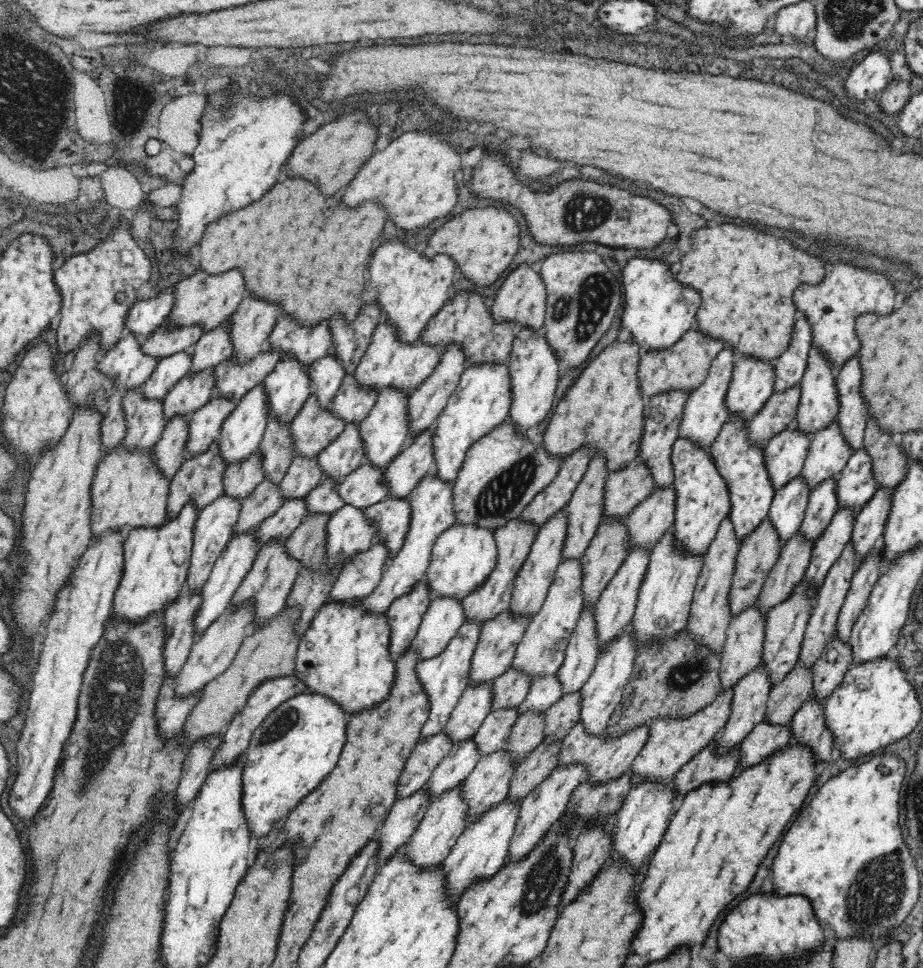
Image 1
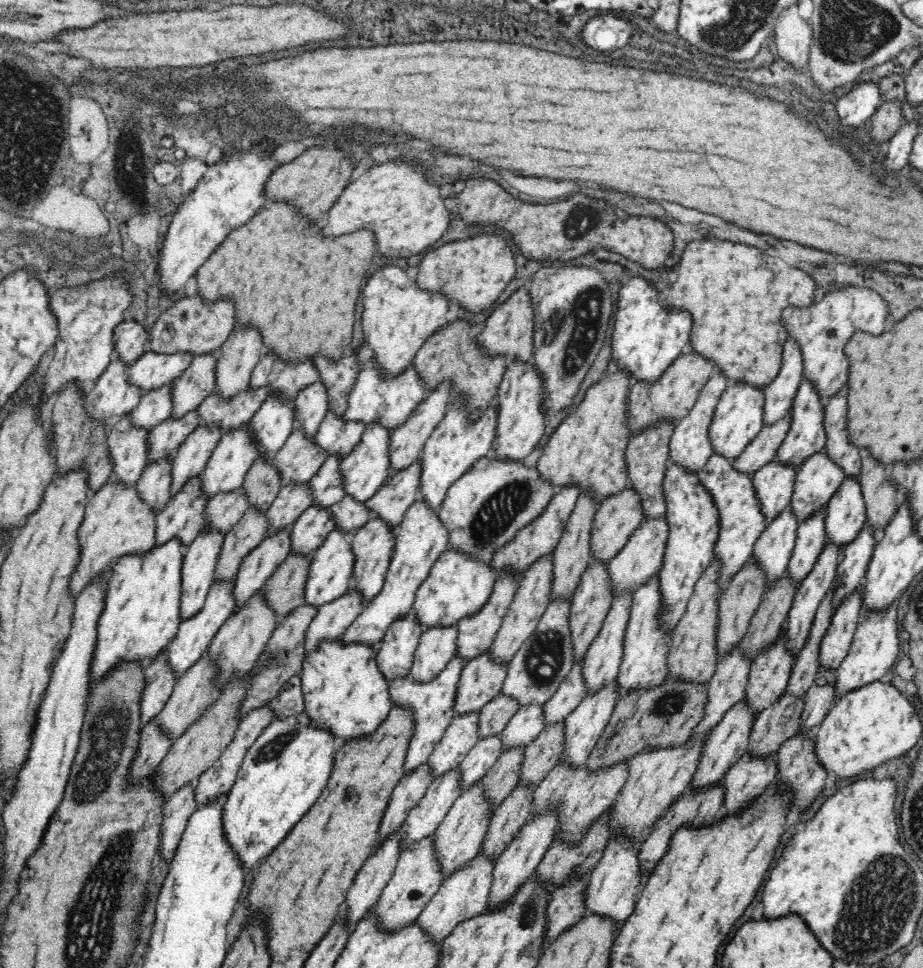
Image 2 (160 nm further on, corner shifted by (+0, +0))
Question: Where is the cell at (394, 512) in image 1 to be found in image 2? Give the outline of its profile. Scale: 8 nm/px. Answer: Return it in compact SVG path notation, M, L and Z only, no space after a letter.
M370 520L350 538L354 566L352 568L352 592L362 597L362 603L368 604L383 588L386 570L395 544L395 534L381 520Z

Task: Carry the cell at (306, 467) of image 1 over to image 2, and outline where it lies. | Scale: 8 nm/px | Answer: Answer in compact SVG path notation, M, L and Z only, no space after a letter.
M307 484L300 487L281 487L281 491L265 514L268 522L266 538L272 538L272 535L280 534L282 530L290 530L312 505L312 491L308 489Z

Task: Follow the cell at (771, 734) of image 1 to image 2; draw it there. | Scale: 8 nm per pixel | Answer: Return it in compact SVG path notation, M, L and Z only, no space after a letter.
M744 755L736 764L726 773L726 776L720 782L720 787L724 791L722 798L722 807L726 808L726 814L722 819L735 817L742 812L746 812L760 795L766 793L766 790L777 780L777 761L776 756L770 755L763 759L754 759Z

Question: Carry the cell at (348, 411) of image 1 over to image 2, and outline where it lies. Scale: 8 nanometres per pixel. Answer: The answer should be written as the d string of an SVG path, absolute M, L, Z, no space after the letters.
M328 411L312 439L316 447L324 451L322 455L326 458L338 457L342 460L354 450L364 431L364 423L344 422L341 417L334 417L334 413Z

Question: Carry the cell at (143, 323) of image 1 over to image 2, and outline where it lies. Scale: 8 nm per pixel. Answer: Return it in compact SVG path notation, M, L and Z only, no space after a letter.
M126 317L115 327L113 337L114 357L120 359L126 368L150 351L150 335L130 317Z

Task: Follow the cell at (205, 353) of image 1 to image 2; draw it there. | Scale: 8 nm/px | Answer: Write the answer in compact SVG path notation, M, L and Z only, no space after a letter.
M198 355L173 384L170 419L183 419L189 412L200 408L204 399L214 391L216 356Z

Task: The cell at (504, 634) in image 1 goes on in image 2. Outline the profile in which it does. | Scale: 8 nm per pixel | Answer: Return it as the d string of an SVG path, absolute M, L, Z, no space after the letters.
M488 653L466 664L460 674L452 718L478 714L486 703L500 695L507 668L495 664Z

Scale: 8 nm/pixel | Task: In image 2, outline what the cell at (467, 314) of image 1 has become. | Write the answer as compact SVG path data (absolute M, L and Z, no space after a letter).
M458 320L453 324L446 324L443 329L434 333L418 351L412 366L416 369L418 379L424 383L425 392L431 393L444 383L450 383L450 403L464 401L466 407L466 421L475 423L497 396L500 382L507 369L506 357L488 357L475 342L475 334L468 322Z

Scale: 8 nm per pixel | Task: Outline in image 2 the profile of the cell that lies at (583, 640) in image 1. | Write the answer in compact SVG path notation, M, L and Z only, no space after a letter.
M576 664L559 684L552 698L542 705L544 728L564 722L565 718L577 708L584 697L584 679L582 679L583 664Z

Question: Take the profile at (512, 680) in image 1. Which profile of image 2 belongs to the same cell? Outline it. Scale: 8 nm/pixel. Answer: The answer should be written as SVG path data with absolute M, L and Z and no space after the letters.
M498 695L486 703L477 714L478 741L488 737L498 737L517 710L518 703L514 703L514 699L504 695Z

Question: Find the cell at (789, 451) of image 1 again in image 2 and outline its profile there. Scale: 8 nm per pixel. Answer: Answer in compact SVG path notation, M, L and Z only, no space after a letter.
M776 458L752 476L752 487L761 512L770 526L791 504L797 470L780 465Z

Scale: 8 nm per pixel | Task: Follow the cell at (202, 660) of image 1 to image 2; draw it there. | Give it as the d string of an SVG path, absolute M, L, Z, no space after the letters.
M208 653L177 680L162 712L154 718L158 729L164 733L164 737L170 741L170 744L179 739L198 719L201 719L207 708L219 697L218 691L214 689L216 666L207 660L206 656Z

